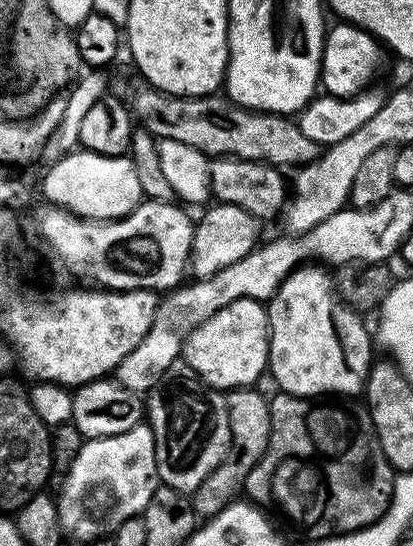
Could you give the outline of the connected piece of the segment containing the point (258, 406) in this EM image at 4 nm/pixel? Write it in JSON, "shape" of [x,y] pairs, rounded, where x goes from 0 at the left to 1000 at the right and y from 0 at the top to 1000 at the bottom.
{"shape":[[[584,709],[554,714],[545,722],[552,749],[552,775],[559,778],[557,819],[538,844],[501,875],[484,885],[465,905],[470,938],[482,949],[521,947],[542,929],[579,916],[586,894],[596,888],[596,872],[622,861],[625,848],[654,821],[659,760],[646,722],[622,720],[622,711]]]}

